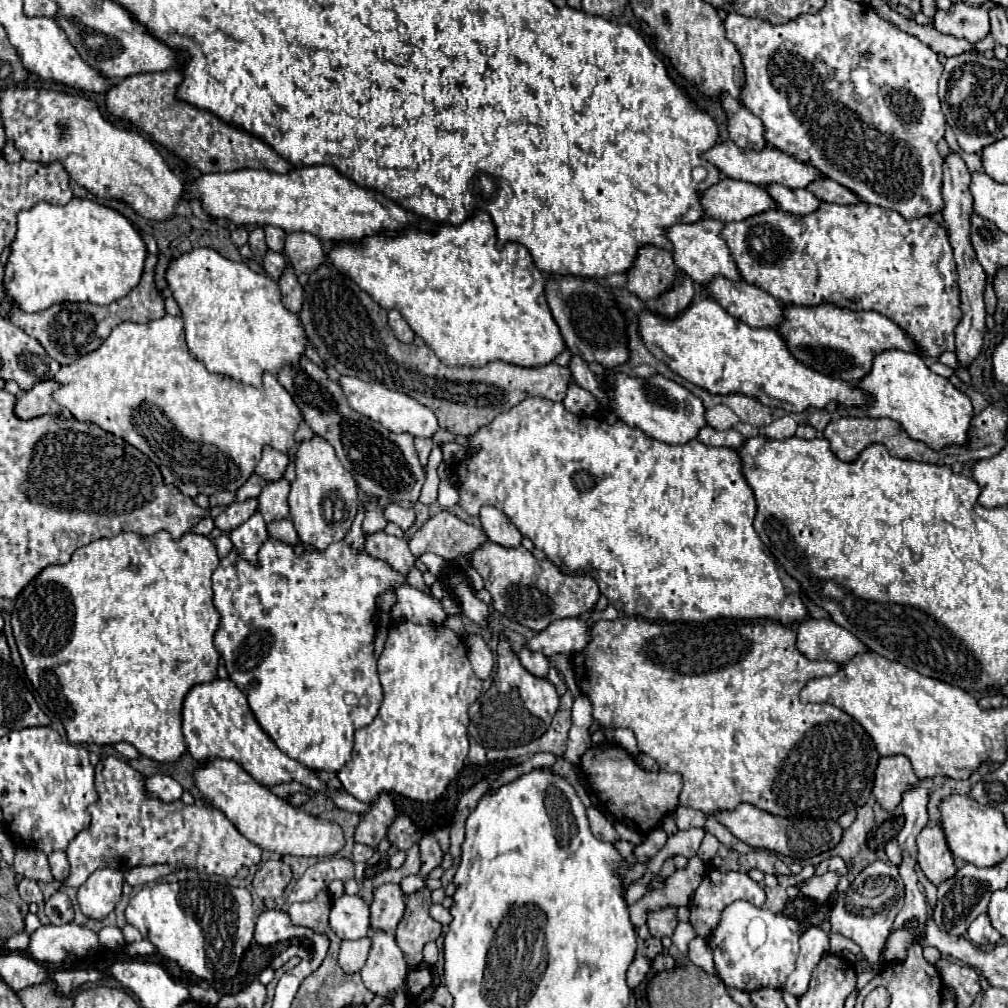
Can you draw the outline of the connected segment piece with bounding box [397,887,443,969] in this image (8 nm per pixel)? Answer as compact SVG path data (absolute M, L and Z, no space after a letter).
M427 887L411 893L407 897L405 915L397 927L397 945L401 947L405 961L411 969L415 969L423 961L423 945L427 941L435 941L443 929L443 925L429 915L429 907L431 891Z

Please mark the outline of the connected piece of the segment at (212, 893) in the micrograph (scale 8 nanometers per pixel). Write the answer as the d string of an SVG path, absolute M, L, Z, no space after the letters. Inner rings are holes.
M199 879L143 887L127 903L125 919L137 927L163 957L177 961L181 969L207 983L217 983L237 973L255 929L251 893L247 889Z

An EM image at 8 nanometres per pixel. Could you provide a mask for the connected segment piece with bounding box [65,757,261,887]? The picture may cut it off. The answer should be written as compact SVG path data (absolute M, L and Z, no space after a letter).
M105 757L97 763L95 787L99 793L99 801L91 807L91 827L87 831L81 831L67 847L71 875L65 885L79 887L97 867L117 867L119 871L129 871L139 865L169 865L177 869L191 869L199 875L235 877L235 873L243 865L251 867L261 861L261 849L253 841L245 839L219 809L185 805L181 799L173 803L163 803L161 799L149 795L149 791L145 789L145 777L121 759Z

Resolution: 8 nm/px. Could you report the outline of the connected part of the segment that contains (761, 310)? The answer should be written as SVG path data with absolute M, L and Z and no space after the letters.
M715 277L705 283L705 291L735 319L741 319L749 327L777 329L783 321L783 305L769 293L745 281L729 281Z

